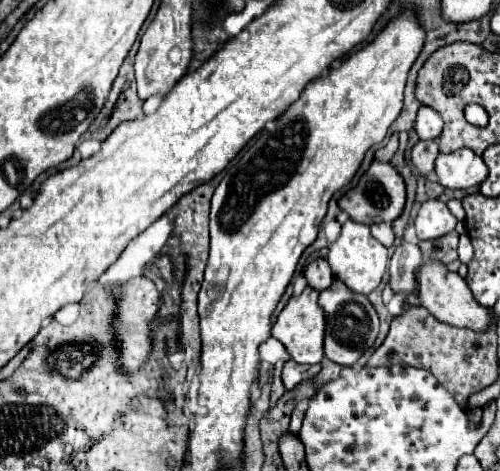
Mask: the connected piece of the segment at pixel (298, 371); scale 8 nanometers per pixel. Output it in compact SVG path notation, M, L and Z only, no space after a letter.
M289 359L283 367L283 385L285 385L287 391L291 391L299 383L313 379L319 371L321 371L319 365L299 365L299 363Z

